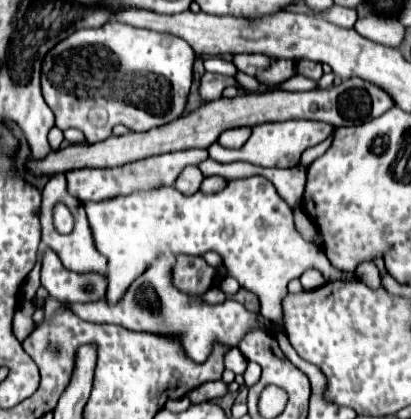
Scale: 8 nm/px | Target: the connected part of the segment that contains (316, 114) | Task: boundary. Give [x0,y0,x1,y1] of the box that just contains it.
[27,78,395,174]

